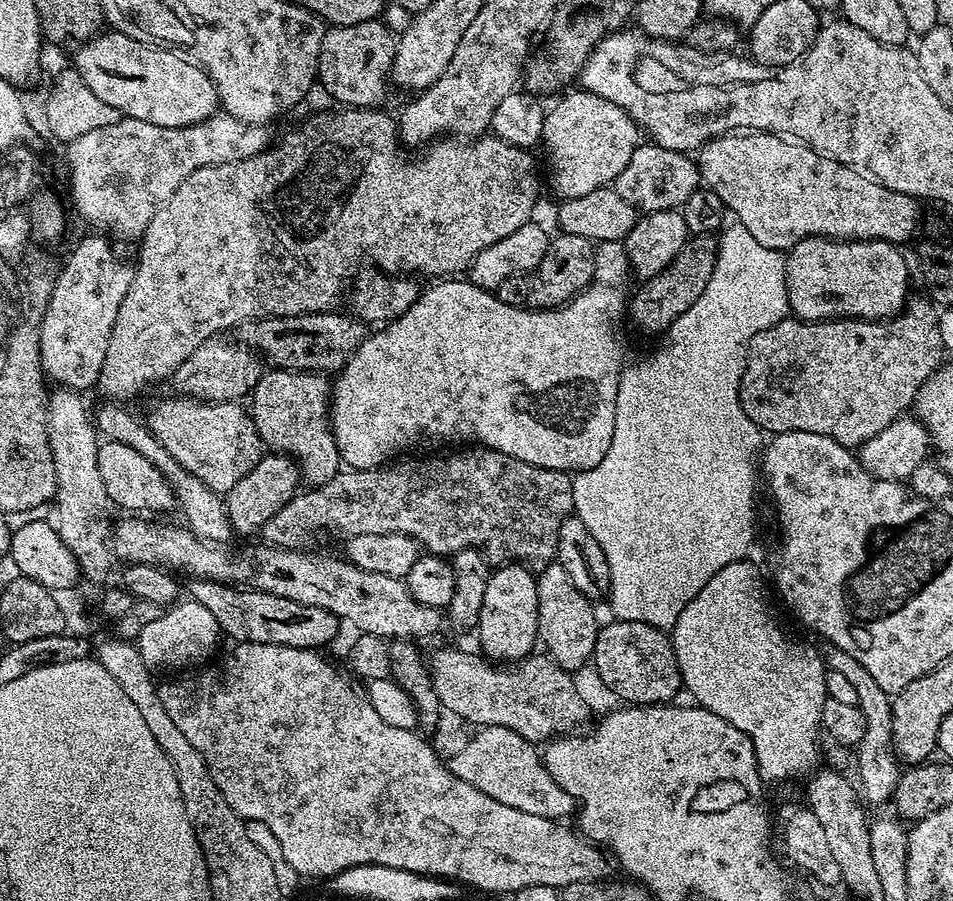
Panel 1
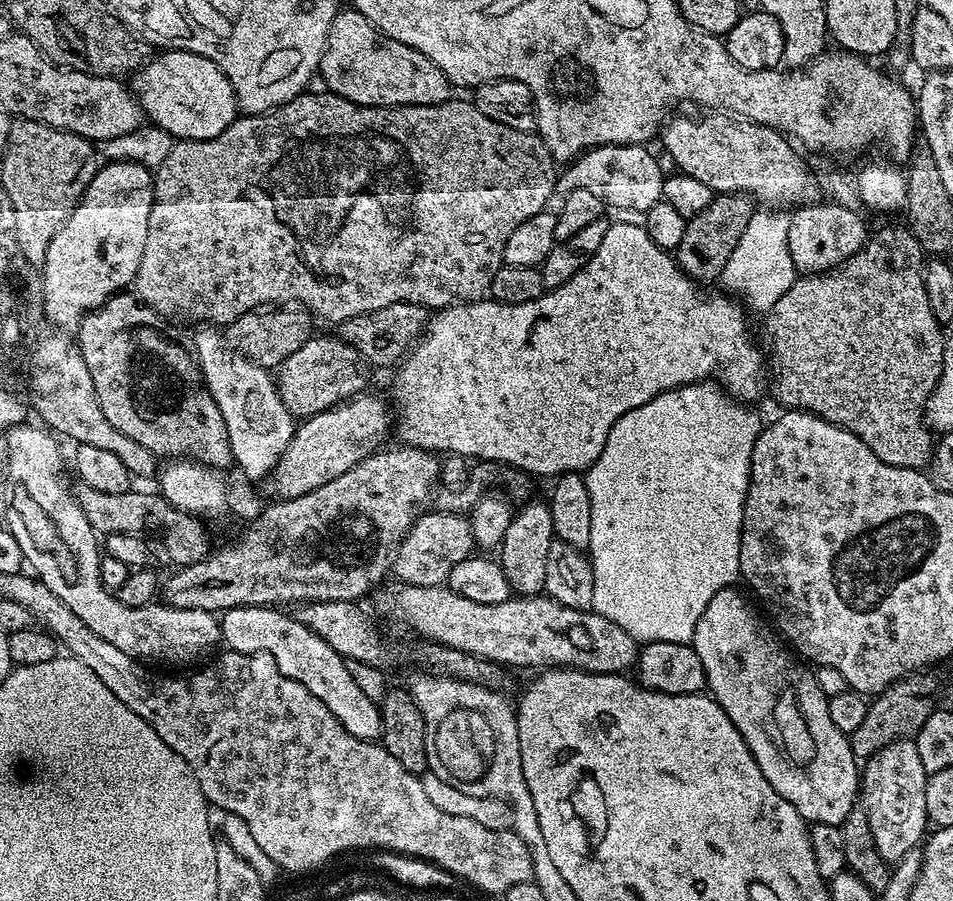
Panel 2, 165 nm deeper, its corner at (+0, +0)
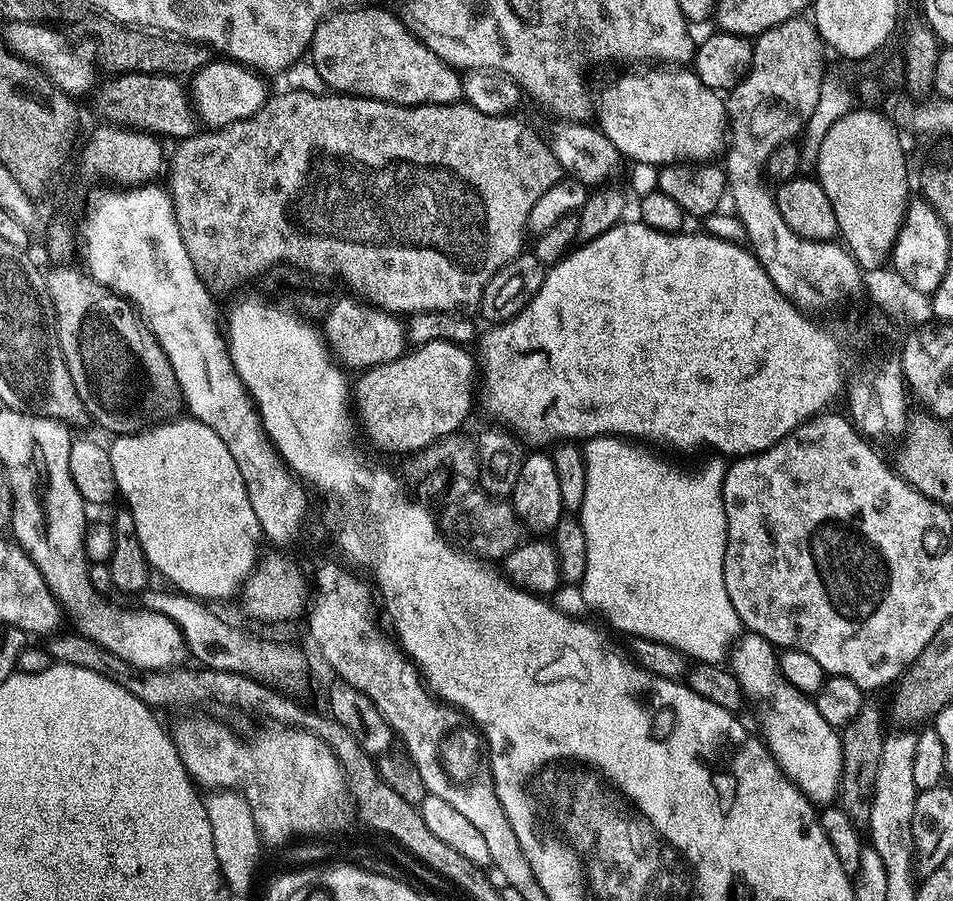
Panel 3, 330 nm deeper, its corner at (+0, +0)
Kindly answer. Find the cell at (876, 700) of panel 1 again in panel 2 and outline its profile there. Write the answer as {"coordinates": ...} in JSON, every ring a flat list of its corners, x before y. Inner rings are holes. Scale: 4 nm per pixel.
{"coordinates":[[912,738,890,742,863,761,858,796,870,822,878,854,882,854,889,866,895,866,907,852,919,847,929,831,930,821,926,814,929,775,922,766,918,746]]}

